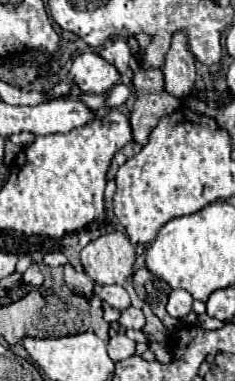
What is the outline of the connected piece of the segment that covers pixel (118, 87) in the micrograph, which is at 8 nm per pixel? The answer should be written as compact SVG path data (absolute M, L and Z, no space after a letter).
M115 84L113 88L111 88L111 92L109 92L109 96L107 96L107 106L111 106L111 108L117 108L117 106L121 106L121 104L125 104L127 102L127 98L133 94L135 90L133 88L129 88L129 86L125 86L125 84Z

